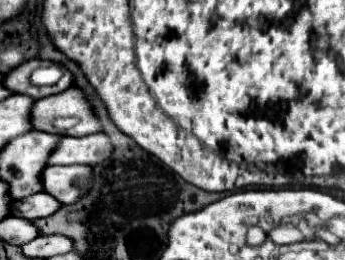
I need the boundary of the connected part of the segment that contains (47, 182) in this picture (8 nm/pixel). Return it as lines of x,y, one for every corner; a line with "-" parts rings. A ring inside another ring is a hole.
69,165
69,167
45,167
41,171
41,187
45,193
55,197
61,205
71,205
77,197
85,195
93,185
93,175
85,165

